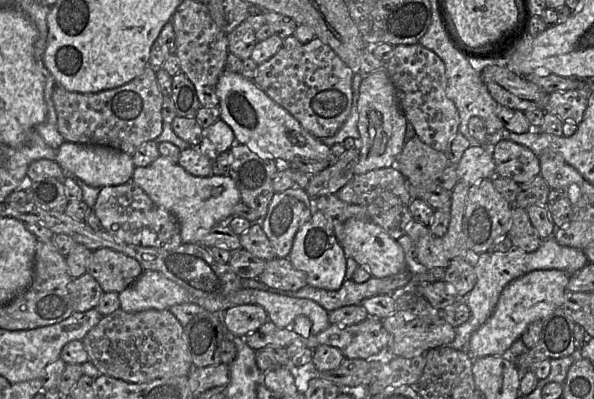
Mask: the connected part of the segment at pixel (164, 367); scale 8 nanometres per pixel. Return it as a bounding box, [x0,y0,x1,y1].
[82,309,194,383]

